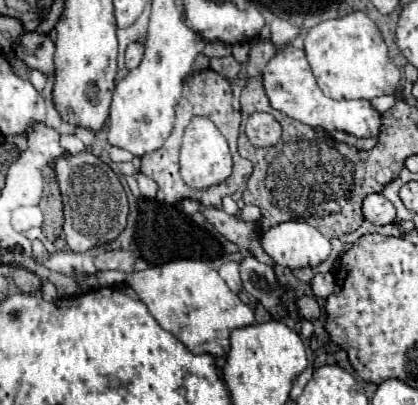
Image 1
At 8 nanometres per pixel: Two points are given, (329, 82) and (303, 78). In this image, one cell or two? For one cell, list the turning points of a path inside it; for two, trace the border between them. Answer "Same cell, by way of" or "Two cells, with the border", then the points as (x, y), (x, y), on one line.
Two cells, with the border (309, 63), (311, 71), (317, 80), (317, 85), (319, 85), (320, 90), (327, 97), (337, 101), (343, 99), (366, 99), (371, 102)

